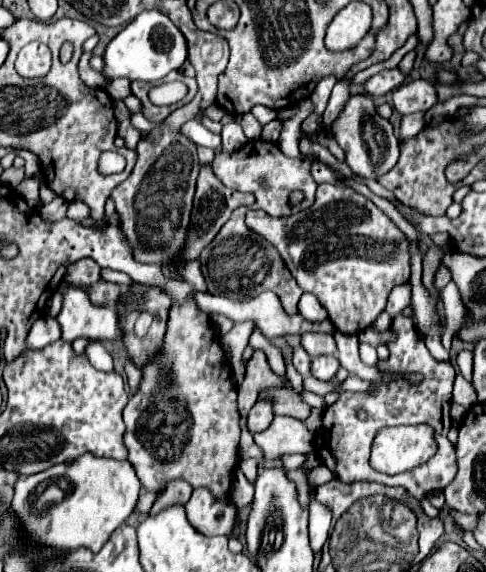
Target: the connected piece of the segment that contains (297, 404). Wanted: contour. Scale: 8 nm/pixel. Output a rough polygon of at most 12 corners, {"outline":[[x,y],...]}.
{"outline":[[267,388],[275,414],[307,420],[311,406],[291,388]]}

